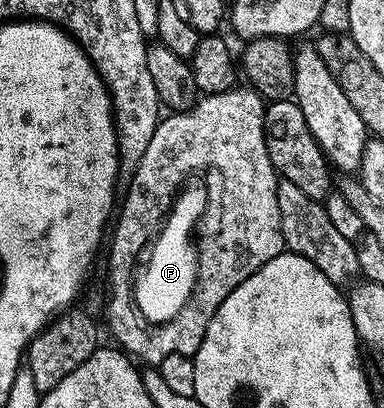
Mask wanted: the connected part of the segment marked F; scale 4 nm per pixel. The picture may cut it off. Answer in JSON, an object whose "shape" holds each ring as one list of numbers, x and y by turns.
{"shape":[[191,179,184,184,175,197,162,229,153,241,154,245,148,248,142,265,136,270,132,282,135,305,148,324,167,323,181,311,181,306,185,305,192,293,196,283,196,267,199,264,194,231,208,203,207,188,199,179]]}

